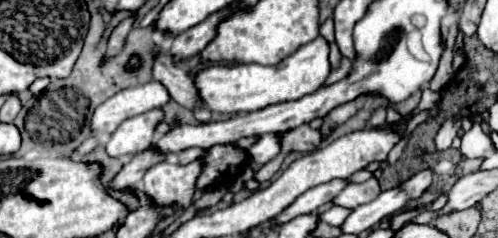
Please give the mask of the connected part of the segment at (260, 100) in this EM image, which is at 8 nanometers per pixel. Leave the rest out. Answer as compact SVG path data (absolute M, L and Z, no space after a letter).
M316 37L314 41L302 45L296 53L286 57L274 67L268 65L210 65L196 73L196 87L208 109L220 113L250 113L264 109L268 105L296 101L306 93L314 93L320 85L324 85L330 75L330 45L324 37Z

